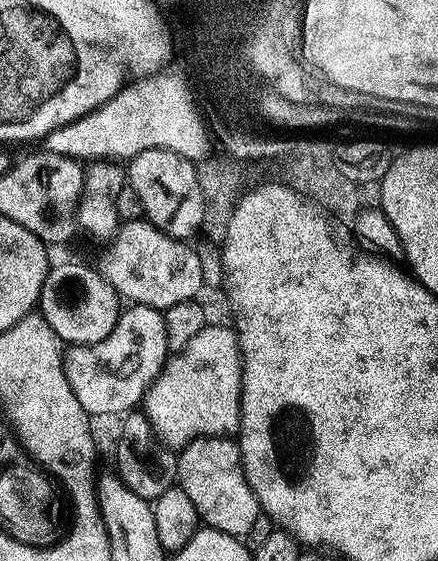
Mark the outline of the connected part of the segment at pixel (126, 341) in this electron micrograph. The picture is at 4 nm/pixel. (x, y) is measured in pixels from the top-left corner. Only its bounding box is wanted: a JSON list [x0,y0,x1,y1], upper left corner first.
[62,305,170,415]

